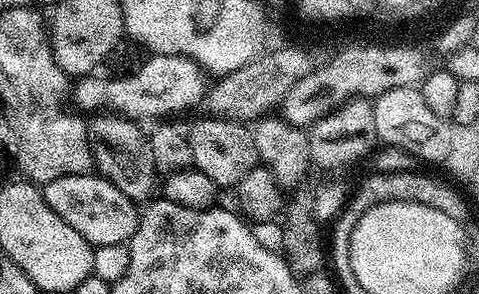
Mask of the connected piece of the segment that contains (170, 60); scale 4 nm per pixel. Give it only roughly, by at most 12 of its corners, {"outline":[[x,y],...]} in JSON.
{"outline":[[182,55],[72,84],[78,112],[161,121],[206,94],[206,72]]}

